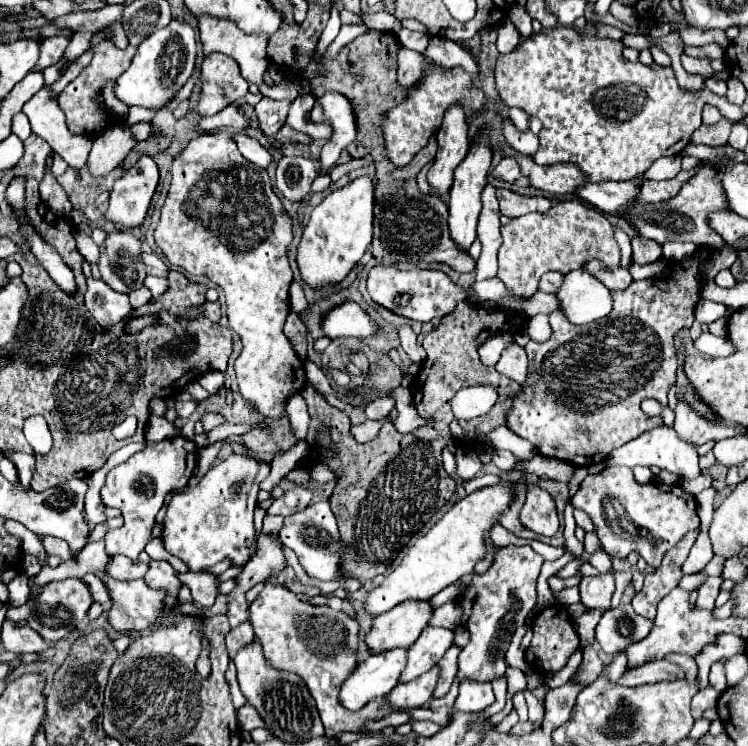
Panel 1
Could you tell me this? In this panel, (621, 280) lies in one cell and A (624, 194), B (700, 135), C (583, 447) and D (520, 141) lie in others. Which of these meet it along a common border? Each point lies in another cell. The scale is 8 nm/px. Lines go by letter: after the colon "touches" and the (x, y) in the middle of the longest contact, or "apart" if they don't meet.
A: apart
B: apart
C: touches (622, 289)
D: apart

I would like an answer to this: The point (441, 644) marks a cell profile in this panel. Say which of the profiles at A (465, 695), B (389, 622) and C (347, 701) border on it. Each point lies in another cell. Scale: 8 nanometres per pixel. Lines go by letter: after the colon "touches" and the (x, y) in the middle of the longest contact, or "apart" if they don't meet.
A: apart
B: touches (418, 637)
C: touches (405, 666)

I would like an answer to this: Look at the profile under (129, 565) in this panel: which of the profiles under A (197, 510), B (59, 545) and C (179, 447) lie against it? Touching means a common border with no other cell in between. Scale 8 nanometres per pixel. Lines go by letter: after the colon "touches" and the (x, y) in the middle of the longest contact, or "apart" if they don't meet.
A: apart
B: apart
C: touches (125, 555)

